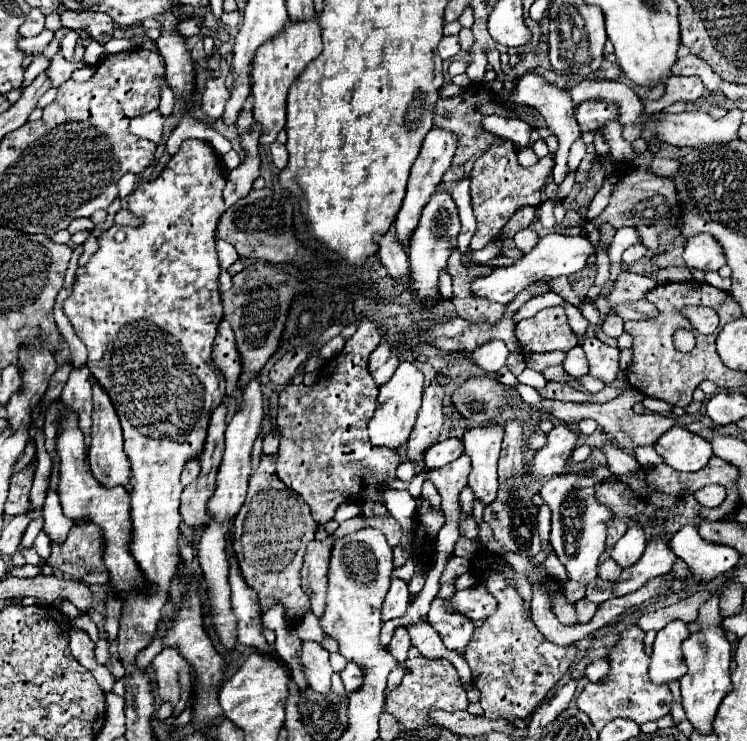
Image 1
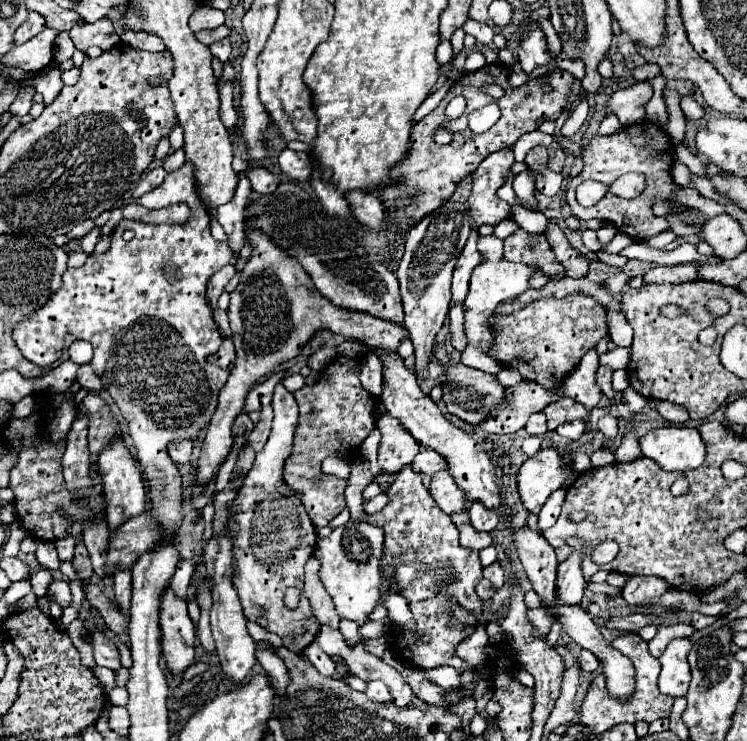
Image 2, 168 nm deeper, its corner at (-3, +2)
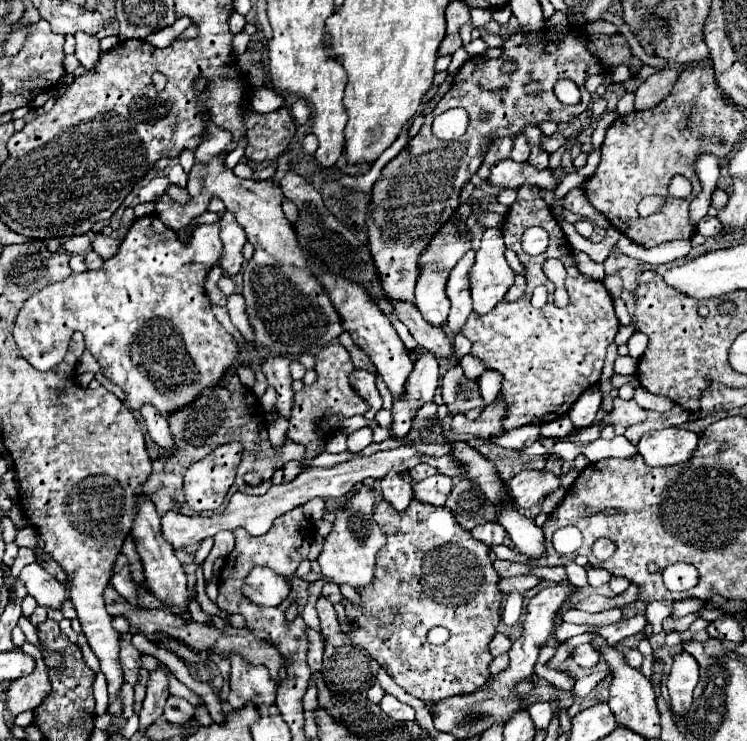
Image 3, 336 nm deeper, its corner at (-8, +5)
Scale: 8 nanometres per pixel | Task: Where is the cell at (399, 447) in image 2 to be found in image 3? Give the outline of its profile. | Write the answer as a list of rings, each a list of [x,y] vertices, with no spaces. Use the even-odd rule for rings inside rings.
[[[388,472],[380,480],[380,488],[382,488],[384,500],[388,500],[398,512],[406,510],[408,504],[410,504],[410,500],[412,500],[412,496],[414,496],[412,486],[404,480],[402,472]]]

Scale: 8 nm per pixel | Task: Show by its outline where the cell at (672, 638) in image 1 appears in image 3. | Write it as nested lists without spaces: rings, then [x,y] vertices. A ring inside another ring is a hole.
[[[682,650],[674,656],[672,670],[666,680],[670,702],[672,702],[672,712],[676,716],[684,716],[688,712],[696,684],[698,684],[698,664],[686,650]]]

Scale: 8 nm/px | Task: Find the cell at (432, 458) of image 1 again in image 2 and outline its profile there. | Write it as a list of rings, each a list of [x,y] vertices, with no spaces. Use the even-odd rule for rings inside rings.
[[[421,449],[413,461],[413,469],[419,473],[425,473],[425,475],[433,475],[441,469],[447,469],[447,463],[433,449]]]

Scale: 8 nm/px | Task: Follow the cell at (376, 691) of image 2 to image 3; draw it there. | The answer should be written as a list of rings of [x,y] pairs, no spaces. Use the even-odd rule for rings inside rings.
[[[384,694],[384,698],[380,700],[380,708],[396,722],[408,722],[414,720],[414,708],[410,708],[408,704],[402,704],[400,700],[396,700],[390,694]]]

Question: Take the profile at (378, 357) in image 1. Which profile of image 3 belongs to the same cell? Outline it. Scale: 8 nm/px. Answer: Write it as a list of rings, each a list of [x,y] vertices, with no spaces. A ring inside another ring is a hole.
[[[354,370],[350,376],[350,384],[356,388],[356,392],[370,402],[370,408],[376,408],[376,412],[382,408],[382,398],[376,388],[376,372],[370,370]]]

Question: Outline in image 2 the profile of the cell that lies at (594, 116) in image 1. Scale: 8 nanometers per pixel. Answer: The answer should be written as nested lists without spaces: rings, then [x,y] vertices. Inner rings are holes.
[[[635,83],[627,89],[619,89],[611,95],[607,111],[615,111],[621,125],[633,125],[645,119],[645,105],[653,95],[651,83]]]

